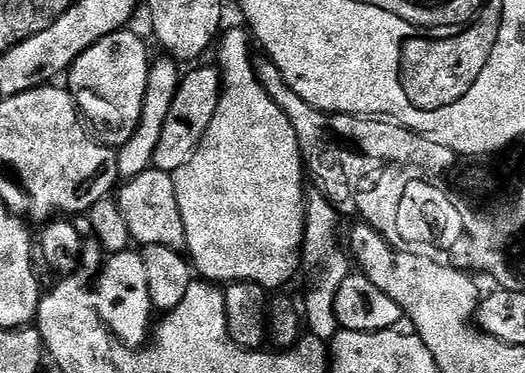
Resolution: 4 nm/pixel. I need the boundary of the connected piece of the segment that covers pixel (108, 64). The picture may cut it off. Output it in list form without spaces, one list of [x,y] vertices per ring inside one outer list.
[[[132,28],[118,30],[98,40],[86,48],[78,60],[74,60],[66,75],[67,89],[81,115],[93,127],[101,126],[108,133],[102,138],[103,145],[113,148],[125,146],[139,128],[140,119],[144,117],[149,69],[148,46]]]

